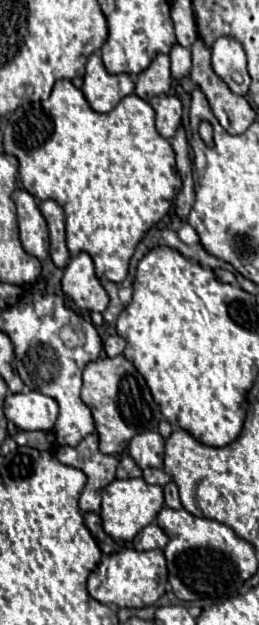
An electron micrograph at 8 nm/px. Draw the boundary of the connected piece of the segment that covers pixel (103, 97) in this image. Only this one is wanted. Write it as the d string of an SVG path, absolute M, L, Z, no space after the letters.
M92 54L86 62L82 92L92 110L110 112L124 96L134 94L134 80L128 74L108 74L100 54Z

